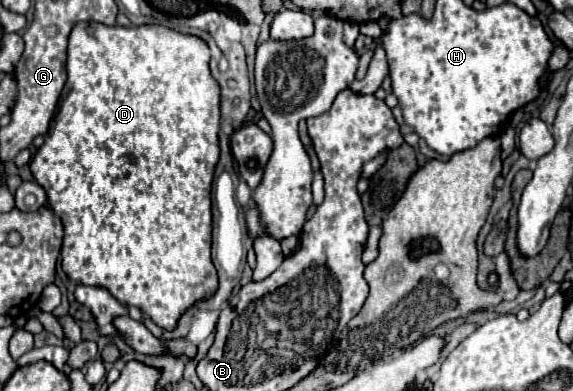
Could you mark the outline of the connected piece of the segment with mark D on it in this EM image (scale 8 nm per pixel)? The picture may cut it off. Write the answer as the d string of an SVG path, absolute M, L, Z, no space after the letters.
M80 22L74 26L68 44L68 80L60 96L58 112L44 144L38 148L30 162L34 180L46 190L50 208L64 224L62 244L62 268L70 280L86 286L106 288L120 304L140 308L148 318L164 330L174 330L180 316L198 300L214 294L218 288L218 274L210 258L212 244L212 180L220 158L218 133L220 130L220 88L210 74L210 50L198 36L186 36L176 30L158 24L146 24L138 28L104 26L96 22Z

